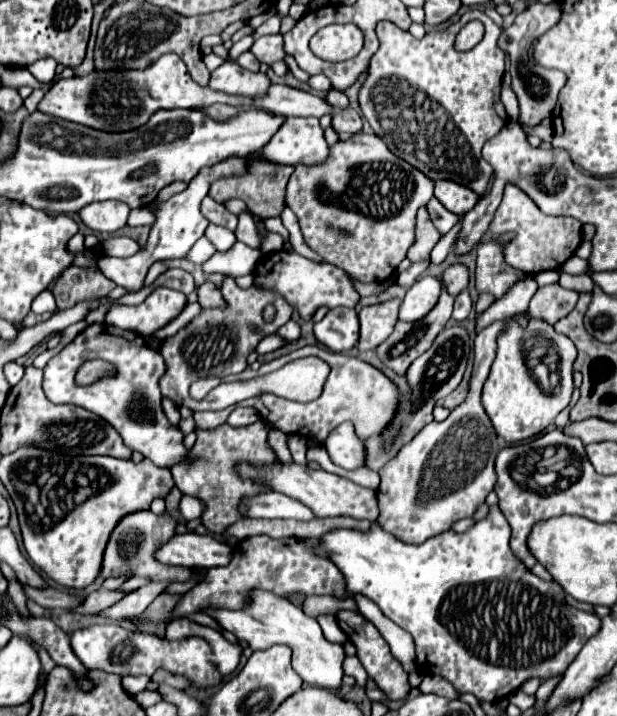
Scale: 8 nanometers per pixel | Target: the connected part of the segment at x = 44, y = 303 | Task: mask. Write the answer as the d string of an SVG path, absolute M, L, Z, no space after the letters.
M43 290L43 292L41 292L41 296L37 296L37 300L33 302L31 310L33 310L35 314L55 312L55 310L57 310L57 306L55 306L55 298L53 298L53 294L51 294L49 290Z

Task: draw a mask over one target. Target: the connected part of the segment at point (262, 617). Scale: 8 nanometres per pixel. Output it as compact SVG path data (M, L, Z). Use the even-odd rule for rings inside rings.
M255 590L247 594L247 606L241 610L227 608L205 608L205 614L217 620L217 624L235 634L237 640L245 640L251 650L261 650L261 640L277 640L293 650L293 670L303 678L303 682L321 688L339 688L343 678L343 646L325 640L321 626L315 618L303 614L301 606L291 604L287 598L277 596L267 590Z

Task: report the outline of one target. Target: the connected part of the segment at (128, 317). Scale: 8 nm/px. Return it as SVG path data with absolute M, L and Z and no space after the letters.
M159 286L139 306L117 306L107 298L103 298L101 304L109 304L105 324L149 336L171 322L183 310L187 300L185 294Z

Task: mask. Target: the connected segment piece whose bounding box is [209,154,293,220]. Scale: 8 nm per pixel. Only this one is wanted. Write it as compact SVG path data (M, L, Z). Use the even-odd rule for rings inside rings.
M253 154L251 162L249 162L249 172L245 172L241 176L227 176L227 178L211 182L209 196L219 204L225 204L231 198L241 198L251 212L255 212L257 216L261 216L265 220L271 216L279 216L283 212L283 208L285 208L285 186L289 182L291 174L293 174L293 166L275 164L269 160L263 160L259 154Z

